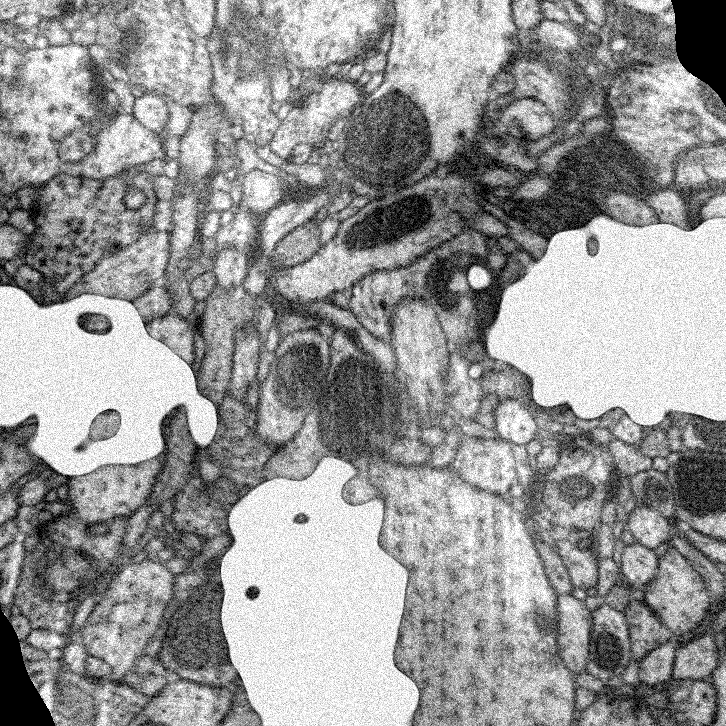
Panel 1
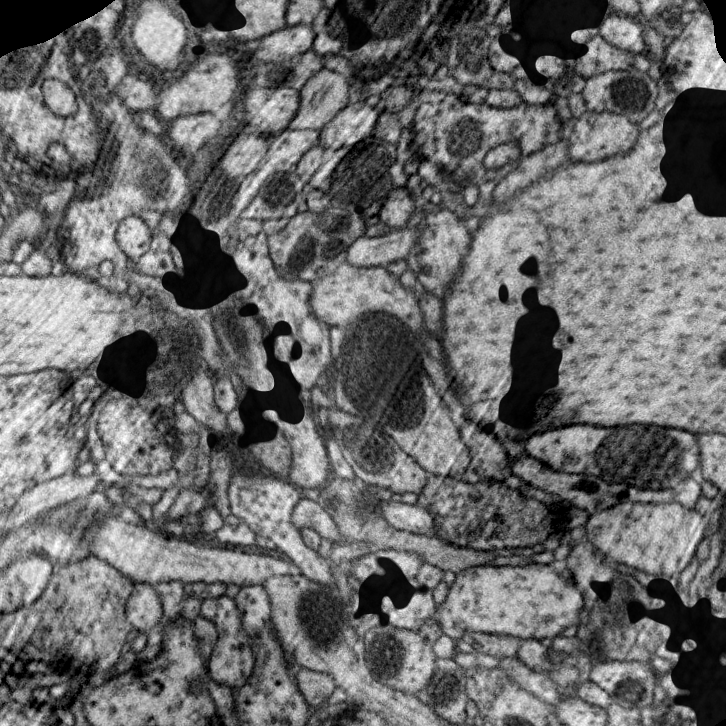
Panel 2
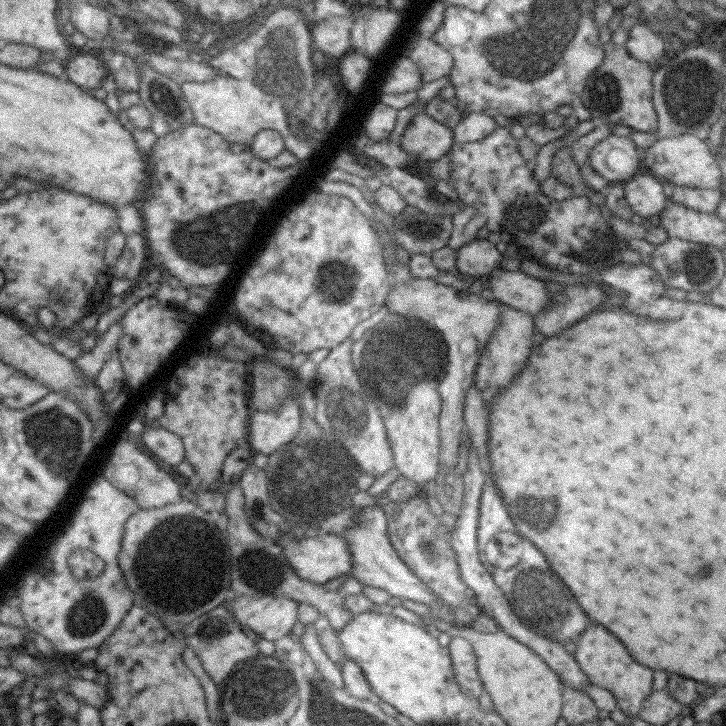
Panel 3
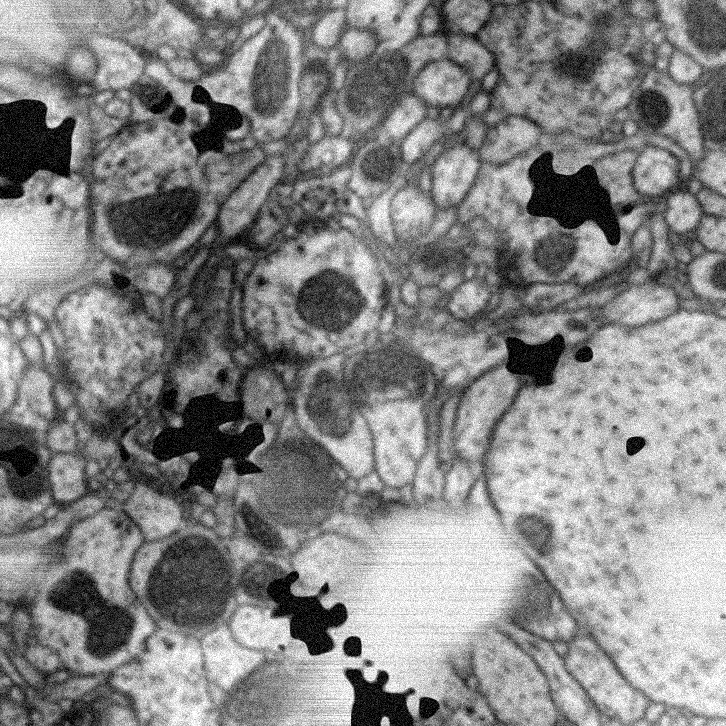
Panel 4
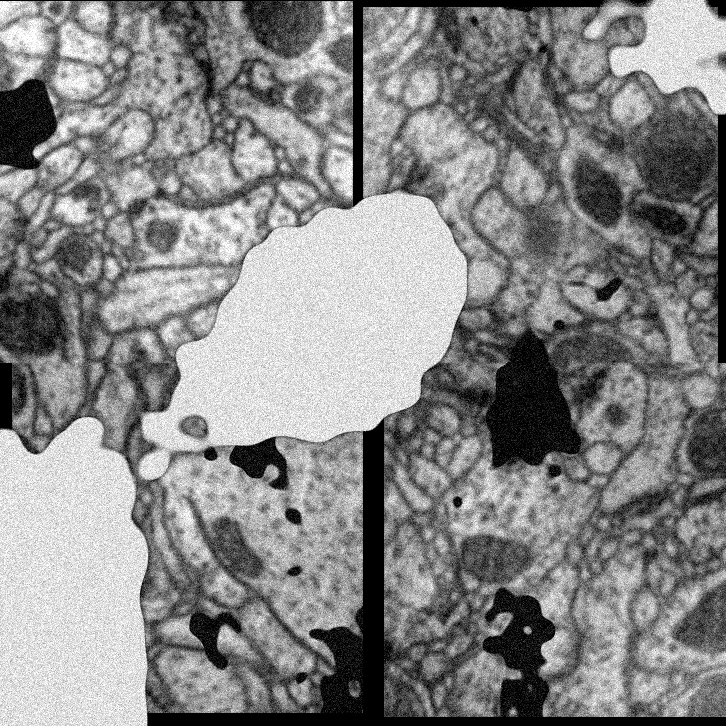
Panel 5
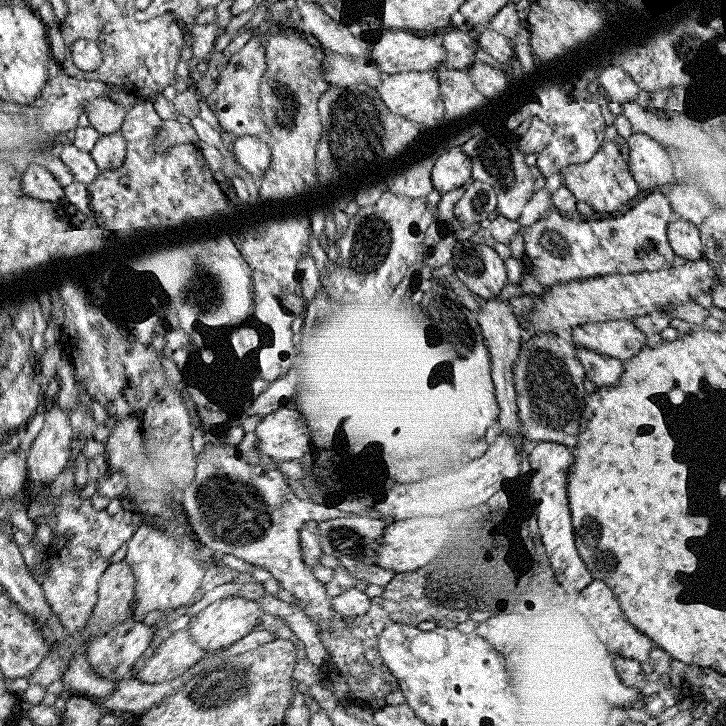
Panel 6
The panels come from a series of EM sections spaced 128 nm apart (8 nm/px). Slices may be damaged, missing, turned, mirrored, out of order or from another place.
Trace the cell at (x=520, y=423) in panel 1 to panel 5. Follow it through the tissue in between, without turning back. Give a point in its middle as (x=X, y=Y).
(x=80, y=257)

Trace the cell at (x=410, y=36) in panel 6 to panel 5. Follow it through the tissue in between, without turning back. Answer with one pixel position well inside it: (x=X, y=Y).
(x=0, y=7)

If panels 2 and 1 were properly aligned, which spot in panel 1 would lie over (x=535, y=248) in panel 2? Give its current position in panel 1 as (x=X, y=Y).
(x=475, y=554)

